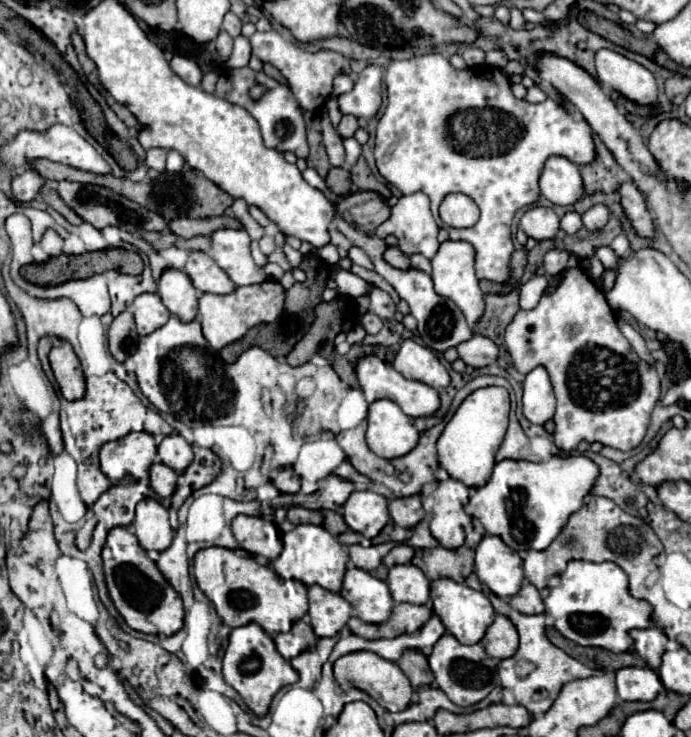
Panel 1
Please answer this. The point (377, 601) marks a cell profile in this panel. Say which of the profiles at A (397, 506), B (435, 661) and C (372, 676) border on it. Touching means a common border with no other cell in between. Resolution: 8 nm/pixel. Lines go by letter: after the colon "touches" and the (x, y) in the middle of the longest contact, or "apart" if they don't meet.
A: apart
B: apart
C: apart

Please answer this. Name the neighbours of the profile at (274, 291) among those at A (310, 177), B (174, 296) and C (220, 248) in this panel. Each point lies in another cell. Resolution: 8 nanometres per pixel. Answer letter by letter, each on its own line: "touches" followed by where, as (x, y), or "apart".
A: apart
B: touches (197, 304)
C: touches (252, 284)

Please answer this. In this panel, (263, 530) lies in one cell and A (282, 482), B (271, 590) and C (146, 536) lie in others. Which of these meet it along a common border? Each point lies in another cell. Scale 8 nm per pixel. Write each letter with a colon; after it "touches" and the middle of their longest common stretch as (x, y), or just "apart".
A: apart
B: touches (247, 553)
C: apart

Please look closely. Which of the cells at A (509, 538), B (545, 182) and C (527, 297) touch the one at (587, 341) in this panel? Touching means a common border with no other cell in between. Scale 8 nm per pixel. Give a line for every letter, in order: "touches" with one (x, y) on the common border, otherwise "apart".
A: touches (567, 452)
B: apart
C: touches (535, 305)

